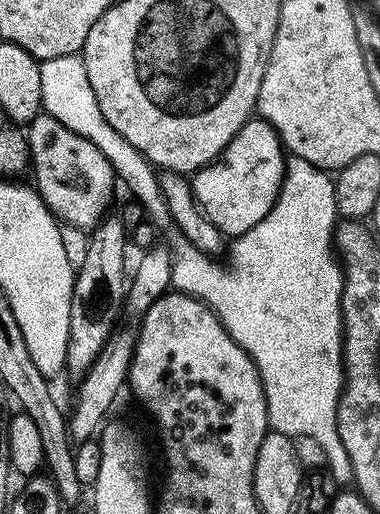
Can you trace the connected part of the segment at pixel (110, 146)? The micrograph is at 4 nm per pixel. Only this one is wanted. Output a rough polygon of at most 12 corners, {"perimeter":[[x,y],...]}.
{"perimeter":[[82,57],[40,61],[45,113],[92,141],[151,222],[160,177],[105,116]]}

